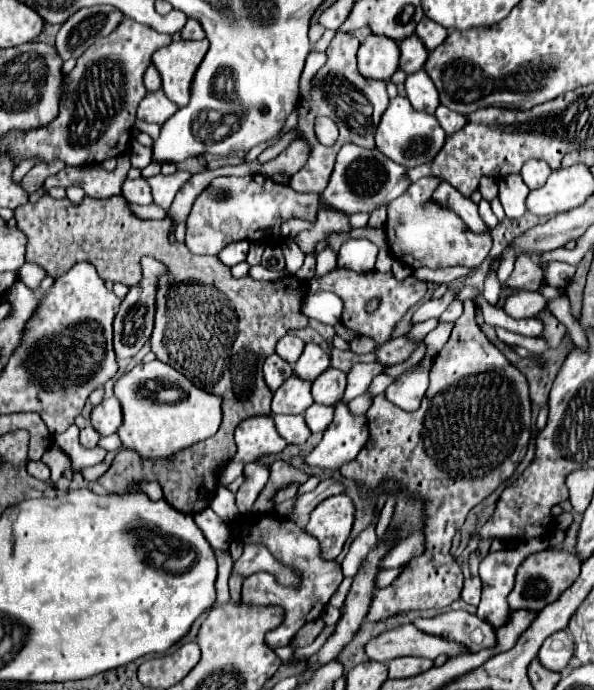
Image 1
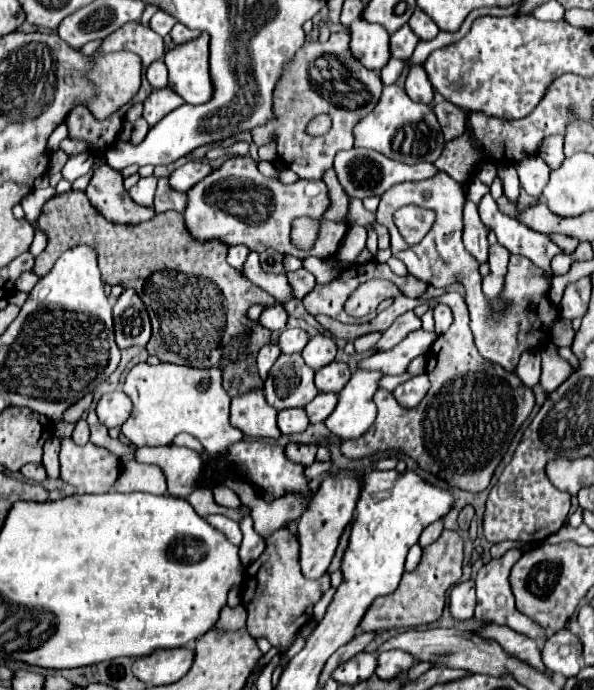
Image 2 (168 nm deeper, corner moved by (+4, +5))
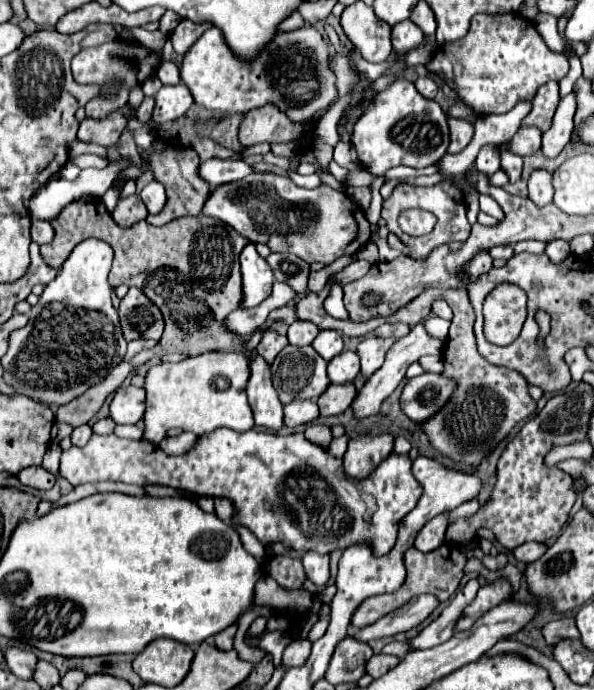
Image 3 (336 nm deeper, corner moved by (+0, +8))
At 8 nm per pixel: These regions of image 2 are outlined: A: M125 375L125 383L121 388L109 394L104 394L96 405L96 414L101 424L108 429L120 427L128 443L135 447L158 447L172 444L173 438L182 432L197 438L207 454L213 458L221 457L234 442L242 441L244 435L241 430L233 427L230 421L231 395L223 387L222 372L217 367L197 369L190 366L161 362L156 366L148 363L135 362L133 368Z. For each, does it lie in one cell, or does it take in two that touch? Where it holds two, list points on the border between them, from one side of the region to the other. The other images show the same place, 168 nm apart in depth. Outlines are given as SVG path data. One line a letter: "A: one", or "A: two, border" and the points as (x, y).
A: two, border (121, 388), (131, 402), (131, 410), (128, 418), (120, 427)

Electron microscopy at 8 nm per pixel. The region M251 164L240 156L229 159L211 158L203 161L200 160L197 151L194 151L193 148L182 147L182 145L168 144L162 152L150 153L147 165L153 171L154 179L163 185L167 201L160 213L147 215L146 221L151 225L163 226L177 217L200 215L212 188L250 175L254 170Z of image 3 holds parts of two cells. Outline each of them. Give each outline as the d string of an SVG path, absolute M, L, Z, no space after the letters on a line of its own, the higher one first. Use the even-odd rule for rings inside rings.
M168 144L165 150L160 153L150 153L147 165L155 175L155 180L159 181L165 189L167 201L164 209L160 213L147 215L146 221L151 225L163 226L177 217L197 216L201 214L201 209L205 200L212 190L210 184L203 181L198 175L200 158L193 148L182 147L182 145Z
M240 156L229 159L200 160L198 175L207 184L210 184L211 188L217 188L223 183L234 182L234 180L240 180L250 175L254 170L251 164Z

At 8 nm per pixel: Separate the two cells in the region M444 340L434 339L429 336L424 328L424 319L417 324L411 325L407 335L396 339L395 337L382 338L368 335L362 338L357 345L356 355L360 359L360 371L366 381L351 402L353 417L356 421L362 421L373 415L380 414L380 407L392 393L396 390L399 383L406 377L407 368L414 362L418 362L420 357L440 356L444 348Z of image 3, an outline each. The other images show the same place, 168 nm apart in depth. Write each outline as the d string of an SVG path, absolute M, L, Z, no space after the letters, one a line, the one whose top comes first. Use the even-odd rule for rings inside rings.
M424 319L418 321L417 324L411 325L409 333L404 335L404 337L400 337L400 339L389 348L384 363L382 363L381 367L378 367L377 371L374 371L369 378L366 378L361 389L354 395L350 409L352 409L355 420L362 421L362 419L380 414L380 407L383 401L396 390L399 383L406 377L409 365L418 362L420 357L427 355L440 356L442 354L442 348L444 348L444 342L444 340L434 339L434 337L426 333Z
M368 335L362 338L361 343L357 345L356 355L360 359L360 371L364 378L369 378L378 367L384 363L385 356L389 348L398 341L395 337L382 338L374 335Z

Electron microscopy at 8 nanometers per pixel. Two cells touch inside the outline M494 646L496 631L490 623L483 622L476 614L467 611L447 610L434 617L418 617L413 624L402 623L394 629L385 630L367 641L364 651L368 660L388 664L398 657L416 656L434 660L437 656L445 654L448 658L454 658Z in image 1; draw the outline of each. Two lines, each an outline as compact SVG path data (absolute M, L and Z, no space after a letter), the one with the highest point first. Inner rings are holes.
M447 610L434 617L418 617L412 625L428 635L464 644L470 653L496 646L494 627L467 611Z
M408 623L399 624L394 629L385 630L373 637L364 645L364 651L368 660L386 664L405 656L434 660L441 654L448 658L468 654L468 648L465 648L464 644L428 635Z

